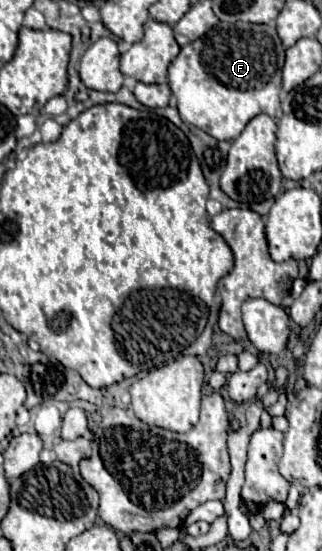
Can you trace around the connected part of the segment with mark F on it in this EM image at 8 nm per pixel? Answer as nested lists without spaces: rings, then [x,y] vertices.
[[[219,23],[209,29],[203,37],[181,47],[179,55],[169,63],[169,87],[177,99],[177,109],[183,121],[203,129],[215,139],[233,141],[241,135],[245,125],[259,113],[267,113],[273,119],[281,117],[281,65],[285,49],[273,25],[251,25],[251,23]]]

